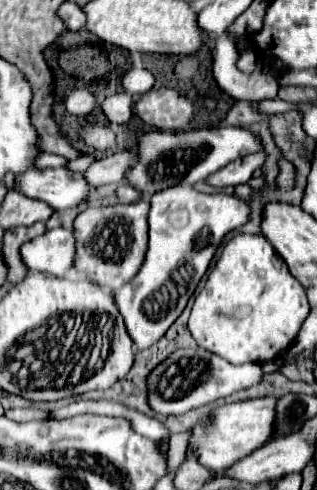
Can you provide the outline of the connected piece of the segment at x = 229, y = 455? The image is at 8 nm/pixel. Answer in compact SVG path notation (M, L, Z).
M276 396L226 404L212 412L212 426L206 426L204 420L194 426L194 436L190 438L190 446L198 452L202 464L216 472L222 472L236 464L240 458L252 454L272 440L276 430Z

